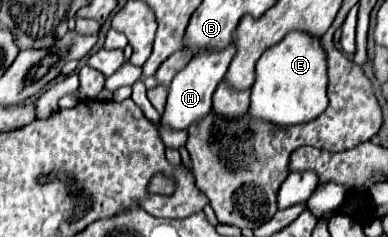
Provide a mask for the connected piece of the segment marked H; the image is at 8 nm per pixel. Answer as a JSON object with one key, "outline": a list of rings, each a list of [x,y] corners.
{"outline":[[[234,44],[222,52],[200,52],[196,54],[172,80],[168,88],[168,100],[160,118],[162,126],[168,126],[172,130],[188,130],[194,122],[206,118],[212,110],[212,94],[220,80],[226,74],[226,66],[230,64],[230,58],[234,56]]]}

